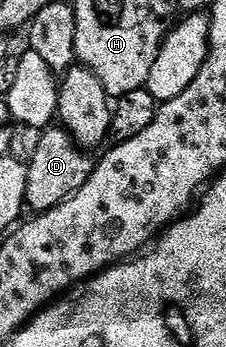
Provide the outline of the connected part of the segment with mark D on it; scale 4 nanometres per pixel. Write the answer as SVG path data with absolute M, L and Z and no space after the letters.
M49 127L39 134L36 146L32 149L32 158L27 158L28 174L26 175L26 199L25 206L33 214L45 213L54 207L61 205L63 201L69 201L71 197L90 179L94 168L94 157L91 152L85 151L76 144L76 140L62 127Z

